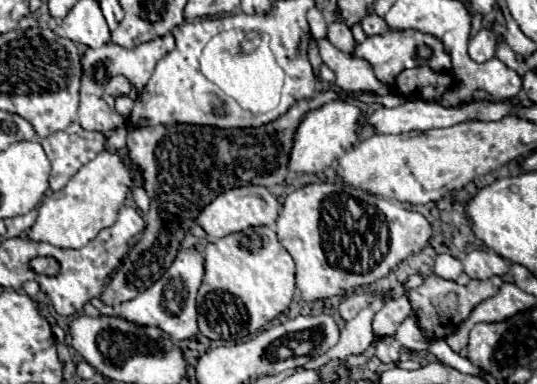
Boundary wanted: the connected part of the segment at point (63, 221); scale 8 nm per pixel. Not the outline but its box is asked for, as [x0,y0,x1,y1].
[26,148,134,248]

